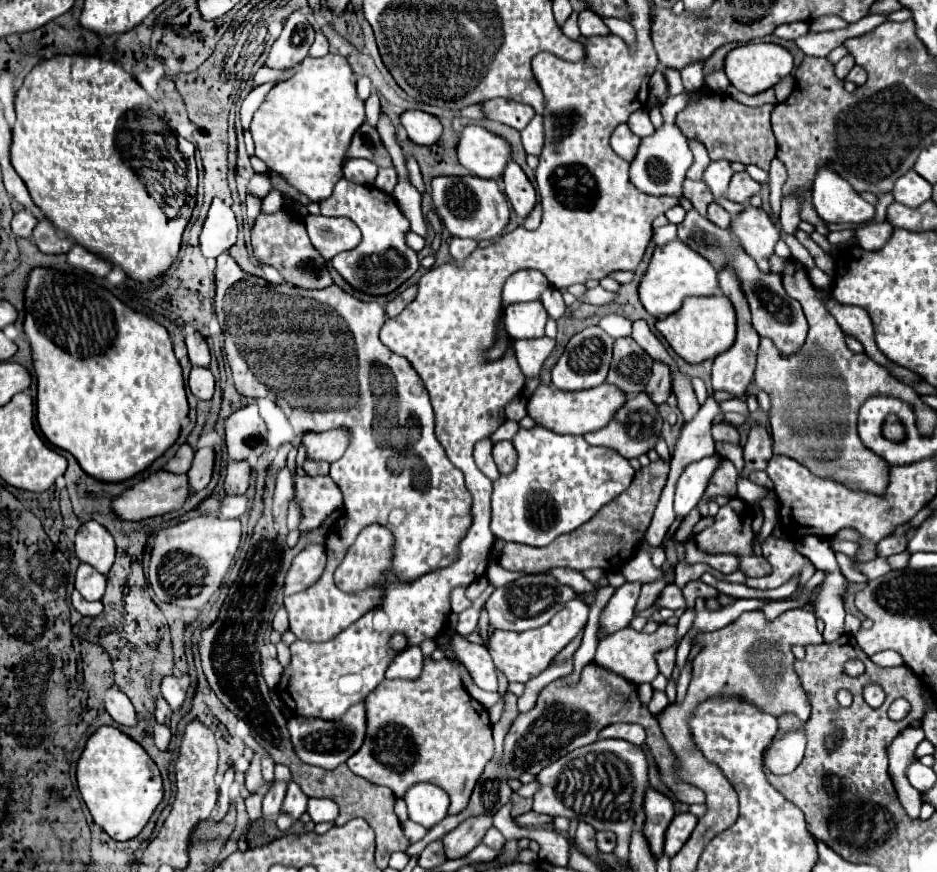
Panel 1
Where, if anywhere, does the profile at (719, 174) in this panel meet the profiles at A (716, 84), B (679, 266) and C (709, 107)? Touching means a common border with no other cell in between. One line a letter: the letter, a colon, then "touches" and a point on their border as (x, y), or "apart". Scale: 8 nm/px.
A: apart
B: apart
C: touches (722, 159)

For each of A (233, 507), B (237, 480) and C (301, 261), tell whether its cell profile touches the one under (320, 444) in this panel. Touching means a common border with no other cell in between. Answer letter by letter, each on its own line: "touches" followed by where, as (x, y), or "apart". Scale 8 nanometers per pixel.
A: apart
B: apart
C: apart

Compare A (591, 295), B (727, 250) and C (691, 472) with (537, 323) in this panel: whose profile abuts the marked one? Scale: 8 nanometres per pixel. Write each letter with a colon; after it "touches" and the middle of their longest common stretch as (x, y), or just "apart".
A: apart
B: apart
C: apart

